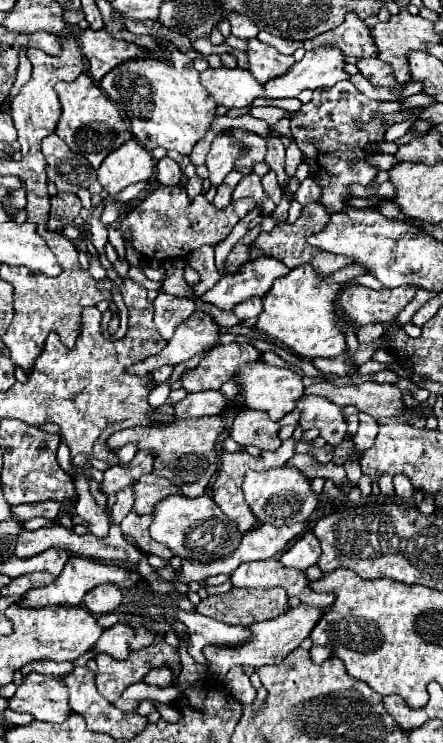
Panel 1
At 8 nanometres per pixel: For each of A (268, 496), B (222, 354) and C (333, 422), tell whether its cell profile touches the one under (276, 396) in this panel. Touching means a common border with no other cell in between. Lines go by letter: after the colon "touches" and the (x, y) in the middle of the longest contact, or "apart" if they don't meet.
A: apart
B: touches (243, 364)
C: touches (297, 399)

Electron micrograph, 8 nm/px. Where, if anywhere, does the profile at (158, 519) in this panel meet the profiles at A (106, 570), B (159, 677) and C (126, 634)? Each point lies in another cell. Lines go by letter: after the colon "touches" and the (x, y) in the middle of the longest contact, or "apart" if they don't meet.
A: apart
B: apart
C: apart

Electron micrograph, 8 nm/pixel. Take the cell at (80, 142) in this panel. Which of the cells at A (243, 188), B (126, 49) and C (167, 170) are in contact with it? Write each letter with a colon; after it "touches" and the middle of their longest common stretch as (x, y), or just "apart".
A: apart
B: touches (90, 76)
C: apart

